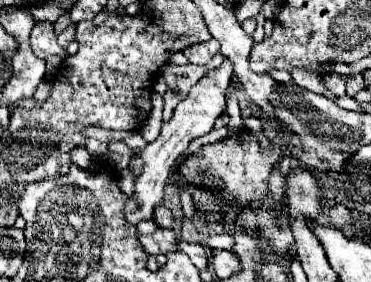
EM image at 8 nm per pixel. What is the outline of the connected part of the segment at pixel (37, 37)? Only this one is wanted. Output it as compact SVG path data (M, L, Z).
M42 23L42 25L34 25L32 29L32 35L30 35L30 47L32 47L32 53L38 57L38 59L46 59L50 55L58 55L58 57L66 57L64 49L58 45L56 41L56 35L54 35L54 25L50 23Z

